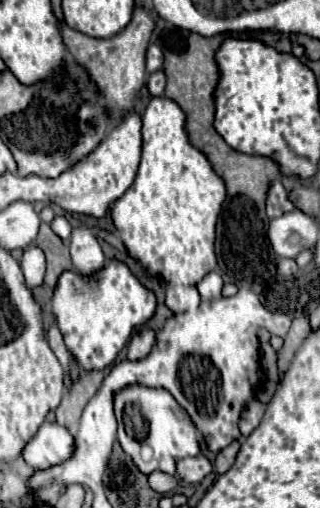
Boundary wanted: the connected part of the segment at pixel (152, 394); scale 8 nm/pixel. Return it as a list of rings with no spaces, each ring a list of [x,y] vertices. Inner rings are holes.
[[[127,385],[125,389],[115,393],[115,399],[127,399],[131,403],[139,403],[141,413],[145,413],[145,419],[149,423],[149,433],[141,441],[129,441],[129,437],[117,439],[125,453],[131,455],[137,469],[145,475],[159,469],[169,475],[175,475],[175,461],[183,457],[195,457],[199,455],[199,443],[197,443],[197,431],[193,421],[189,421],[189,415],[171,393],[163,387],[145,387],[145,385]],[[119,395],[119,397],[117,397]]]

